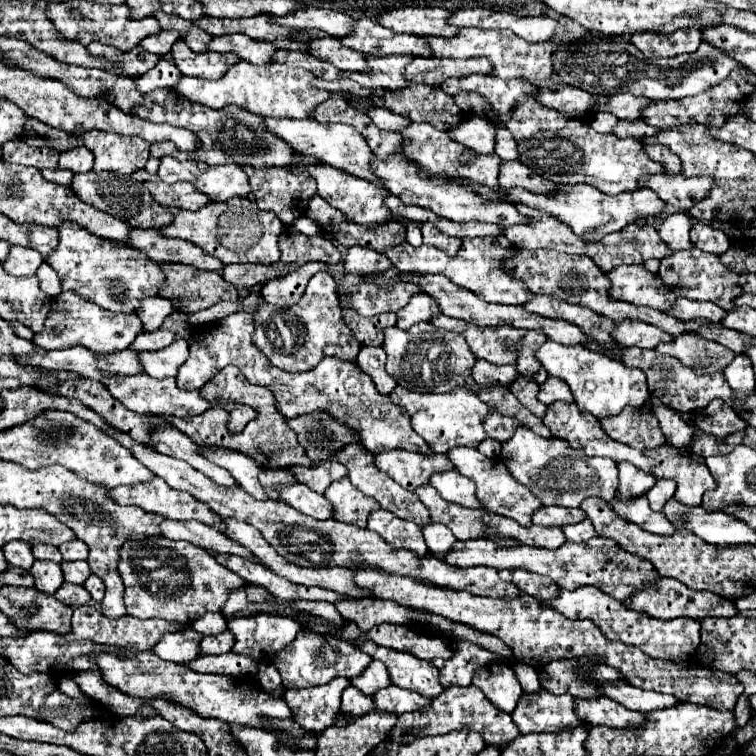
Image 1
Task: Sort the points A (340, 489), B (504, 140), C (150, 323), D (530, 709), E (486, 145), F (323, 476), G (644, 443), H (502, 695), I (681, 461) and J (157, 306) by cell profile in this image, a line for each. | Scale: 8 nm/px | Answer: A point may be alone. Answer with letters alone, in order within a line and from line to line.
A
B
C J
D
E
F
G
H
I

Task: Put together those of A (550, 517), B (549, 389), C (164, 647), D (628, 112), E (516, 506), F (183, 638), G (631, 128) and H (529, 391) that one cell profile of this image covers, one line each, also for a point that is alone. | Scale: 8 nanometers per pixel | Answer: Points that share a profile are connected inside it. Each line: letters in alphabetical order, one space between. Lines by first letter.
A
B
C F
D
E
G
H

